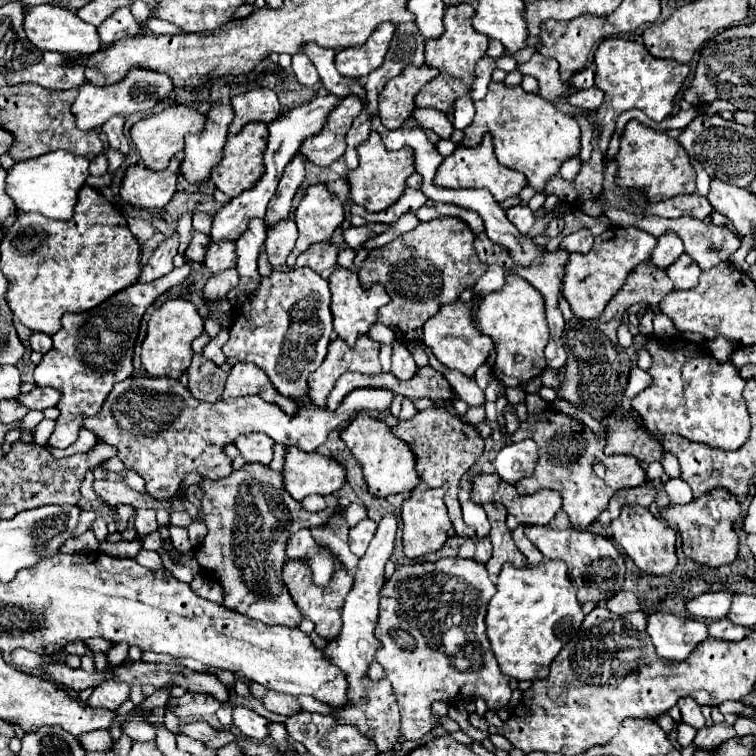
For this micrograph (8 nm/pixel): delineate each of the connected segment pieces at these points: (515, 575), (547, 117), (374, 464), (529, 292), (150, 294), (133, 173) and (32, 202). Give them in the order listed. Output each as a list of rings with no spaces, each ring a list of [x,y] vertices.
[[[546,560],[538,566],[516,568],[504,564],[498,574],[498,592],[486,614],[486,634],[500,670],[516,680],[538,680],[548,676],[548,666],[564,644],[578,632],[584,620],[576,600],[576,588],[562,560]]]
[[[490,82],[488,94],[482,100],[476,100],[474,108],[476,108],[476,116],[474,116],[472,124],[468,128],[464,128],[462,144],[464,146],[476,146],[476,144],[480,144],[482,134],[490,132],[494,138],[498,162],[506,168],[522,172],[528,178],[528,186],[532,186],[536,192],[544,192],[544,188],[548,186],[548,180],[552,180],[552,176],[558,174],[560,164],[564,164],[564,160],[568,160],[568,156],[576,156],[580,150],[580,126],[578,126],[578,122],[572,116],[558,112],[542,96],[532,94],[532,92],[524,92],[522,86],[504,86],[498,82]]]
[[[358,414],[346,430],[342,430],[340,438],[344,440],[344,444],[348,446],[348,450],[352,452],[352,456],[360,462],[362,466],[362,474],[364,474],[364,482],[368,486],[368,492],[376,498],[386,498],[390,494],[408,494],[414,490],[414,486],[420,482],[416,470],[414,470],[414,454],[408,448],[408,444],[404,444],[402,440],[398,440],[392,430],[368,416],[368,414]]]
[[[516,274],[506,276],[506,284],[490,292],[482,298],[480,308],[476,312],[478,330],[490,336],[496,344],[496,362],[494,362],[494,376],[508,388],[508,386],[526,386],[532,378],[540,376],[546,368],[544,348],[550,340],[546,314],[544,314],[544,298],[532,284]]]
[[[190,262],[180,268],[174,268],[160,280],[152,282],[134,282],[132,286],[116,292],[100,306],[80,312],[80,314],[66,314],[62,318],[62,330],[52,336],[54,346],[50,352],[44,354],[42,362],[34,370],[36,386],[50,386],[60,390],[62,398],[56,406],[60,416],[56,418],[54,432],[48,440],[52,448],[68,448],[78,438],[78,430],[86,416],[96,416],[110,394],[116,382],[126,380],[134,374],[132,368],[132,354],[134,342],[138,338],[140,320],[146,308],[166,290],[176,284],[182,284],[190,274]]]
[[[140,164],[128,166],[120,184],[120,196],[124,202],[140,208],[162,208],[176,192],[176,172],[162,170],[152,172]]]
[[[56,150],[32,160],[20,160],[8,170],[6,194],[14,200],[20,212],[38,212],[46,218],[68,220],[72,218],[76,194],[88,178],[88,164],[90,162],[84,156],[76,156],[64,150]]]

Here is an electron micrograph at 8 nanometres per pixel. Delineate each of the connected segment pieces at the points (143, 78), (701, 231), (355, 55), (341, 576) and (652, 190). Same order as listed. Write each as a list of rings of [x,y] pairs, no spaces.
[[[132,68],[132,72],[124,76],[124,80],[118,80],[112,86],[94,86],[84,82],[72,104],[72,112],[76,114],[76,126],[80,130],[94,130],[94,128],[100,128],[114,114],[128,116],[132,112],[148,112],[158,102],[168,98],[172,90],[174,90],[172,80],[168,80],[164,74],[148,72],[148,68]]]
[[[606,203],[602,204],[602,208],[604,216],[610,219],[615,226],[622,226],[623,228],[638,226],[638,228],[644,228],[646,232],[650,232],[652,236],[662,236],[662,234],[668,232],[668,230],[676,232],[676,234],[682,238],[682,242],[684,242],[686,254],[688,254],[702,270],[710,270],[710,268],[716,266],[718,262],[728,260],[728,256],[740,248],[740,238],[738,238],[728,226],[720,228],[720,226],[714,226],[714,224],[704,224],[702,220],[696,220],[696,218],[690,218],[690,216],[682,216],[682,218],[676,218],[676,220],[658,218],[658,216],[639,217],[617,207],[609,206]]]
[[[384,22],[372,32],[372,36],[364,46],[342,48],[336,54],[336,70],[348,78],[368,76],[384,62],[392,34],[394,34],[394,26],[390,22]]]
[[[288,560],[282,568],[282,580],[292,596],[292,600],[296,602],[296,606],[300,608],[302,612],[302,618],[308,618],[314,622],[314,630],[326,638],[326,640],[334,640],[338,634],[340,634],[340,628],[342,628],[342,606],[344,606],[344,600],[352,588],[352,578],[346,574],[346,570],[340,566],[338,572],[334,574],[332,582],[326,586],[326,588],[318,588],[316,584],[312,584],[312,578],[310,578],[310,570],[304,562],[300,560]]]
[[[630,120],[626,124],[620,140],[620,150],[616,154],[616,162],[620,166],[616,184],[622,188],[638,188],[646,192],[648,200],[652,202],[662,202],[678,194],[696,192],[696,172],[692,168],[690,156],[684,152],[680,142],[664,132],[640,124],[638,120]]]

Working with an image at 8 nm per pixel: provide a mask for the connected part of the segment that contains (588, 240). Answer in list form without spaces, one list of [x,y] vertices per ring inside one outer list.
[[[582,228],[570,236],[566,236],[560,244],[560,248],[568,250],[568,252],[588,252],[592,250],[592,242],[594,242],[594,236],[588,228]]]

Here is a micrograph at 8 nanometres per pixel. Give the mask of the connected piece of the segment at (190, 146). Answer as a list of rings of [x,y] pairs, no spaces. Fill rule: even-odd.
[[[214,102],[206,114],[206,126],[202,132],[188,134],[184,140],[184,160],[180,172],[188,182],[202,182],[210,176],[210,170],[220,162],[222,148],[226,144],[228,126],[234,112],[228,104]]]

